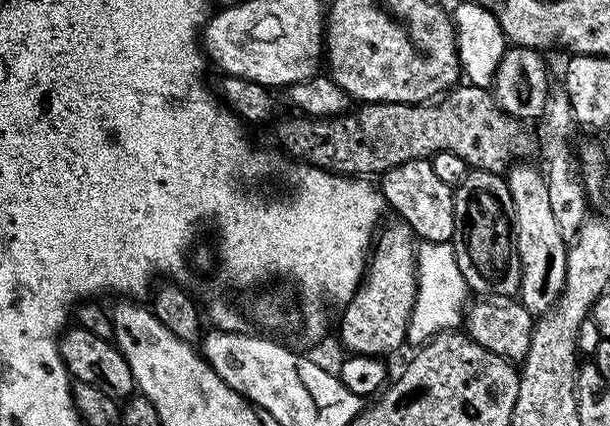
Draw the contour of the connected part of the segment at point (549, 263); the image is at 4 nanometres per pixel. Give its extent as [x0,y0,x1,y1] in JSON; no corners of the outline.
[506,163,568,315]

